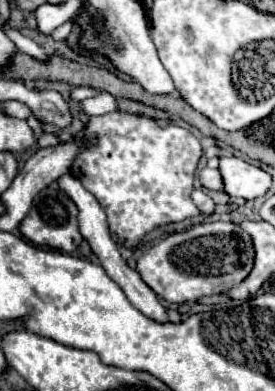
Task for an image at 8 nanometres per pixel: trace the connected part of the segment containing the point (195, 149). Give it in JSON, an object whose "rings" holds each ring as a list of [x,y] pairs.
{"rings":[[[111,112],[91,118],[79,134],[99,134],[99,140],[73,160],[71,174],[99,200],[107,214],[109,230],[123,238],[129,248],[139,248],[145,234],[157,226],[183,222],[199,214],[191,192],[201,144],[189,130],[175,124],[161,128],[147,116]]]}

